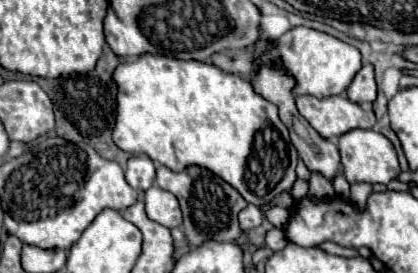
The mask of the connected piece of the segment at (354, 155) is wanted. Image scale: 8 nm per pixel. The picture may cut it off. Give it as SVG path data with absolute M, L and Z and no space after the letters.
M351 130L339 138L339 154L341 154L341 164L345 168L347 180L353 182L369 182L369 184L389 184L401 174L399 158L397 152L381 132L375 130Z

